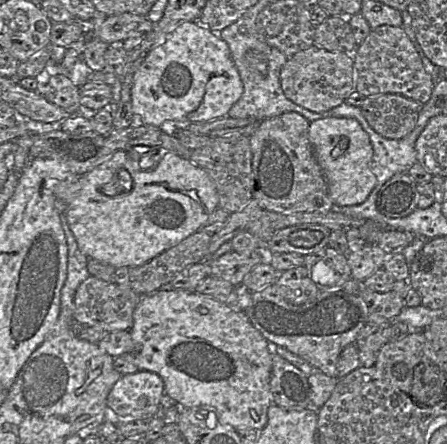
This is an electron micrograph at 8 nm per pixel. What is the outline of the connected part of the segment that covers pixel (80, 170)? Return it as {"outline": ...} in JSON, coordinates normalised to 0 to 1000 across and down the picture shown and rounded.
{"outline":[[[318,282],[309,286],[289,284],[277,291],[251,288],[237,302],[221,302],[210,293],[183,302],[157,302],[136,291],[74,304],[67,351],[72,358],[121,358],[145,365],[161,390],[183,394],[242,360],[257,340],[304,327],[338,331],[347,345],[351,345],[351,338],[380,340],[416,358],[425,358],[430,340],[409,329],[391,304],[371,302],[358,288],[340,282]]]}

